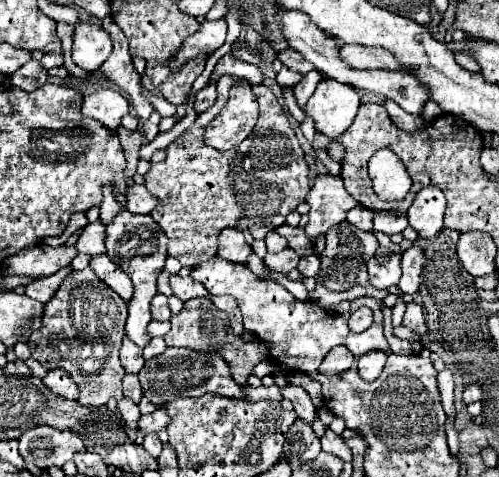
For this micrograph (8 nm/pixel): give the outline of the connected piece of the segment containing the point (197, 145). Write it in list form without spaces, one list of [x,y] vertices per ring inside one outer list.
[[[222,76],[216,104],[198,114],[196,122],[166,148],[166,160],[152,164],[150,172],[144,176],[146,188],[160,200],[150,216],[170,240],[168,256],[178,258],[180,264],[188,268],[216,256],[218,234],[224,228],[250,230],[256,240],[264,240],[270,230],[284,224],[286,216],[304,202],[310,190],[308,164],[298,138],[290,128],[288,114],[274,92],[264,84],[254,86],[254,94],[260,102],[260,118],[254,134],[228,152],[204,144],[204,126],[208,126],[226,104],[234,80],[234,76]]]

